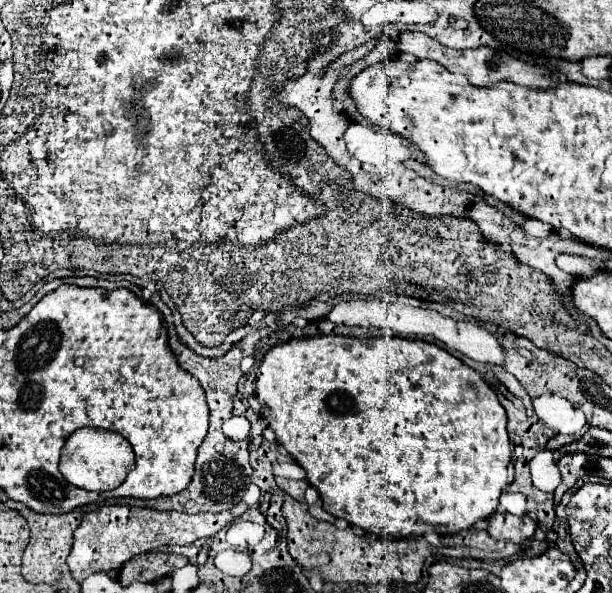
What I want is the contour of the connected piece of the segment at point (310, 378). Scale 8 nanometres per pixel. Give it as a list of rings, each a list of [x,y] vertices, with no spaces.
[[[335,334],[291,339],[287,343],[271,347],[265,353],[257,371],[255,387],[263,417],[275,431],[277,441],[307,471],[307,481],[319,491],[323,499],[323,509],[335,517],[347,519],[351,525],[363,529],[365,533],[389,539],[405,539],[411,535],[423,535],[427,531],[447,535],[469,529],[479,519],[487,519],[497,511],[499,495],[507,485],[507,467],[511,463],[511,445],[505,429],[507,425],[505,409],[501,407],[495,391],[481,379],[481,375],[475,369],[467,367],[463,361],[459,361],[455,355],[451,355],[434,342],[398,336],[359,339]]]

